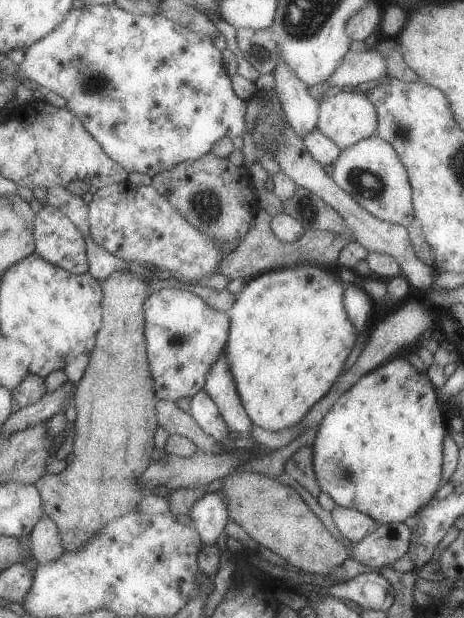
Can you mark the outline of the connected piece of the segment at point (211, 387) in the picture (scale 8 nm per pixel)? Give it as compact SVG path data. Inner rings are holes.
M226 352L212 366L205 389L219 405L220 412L223 413L224 420L231 426L235 437L251 436L254 423L247 413L242 398L240 398L240 392L236 386L231 365L228 364Z

